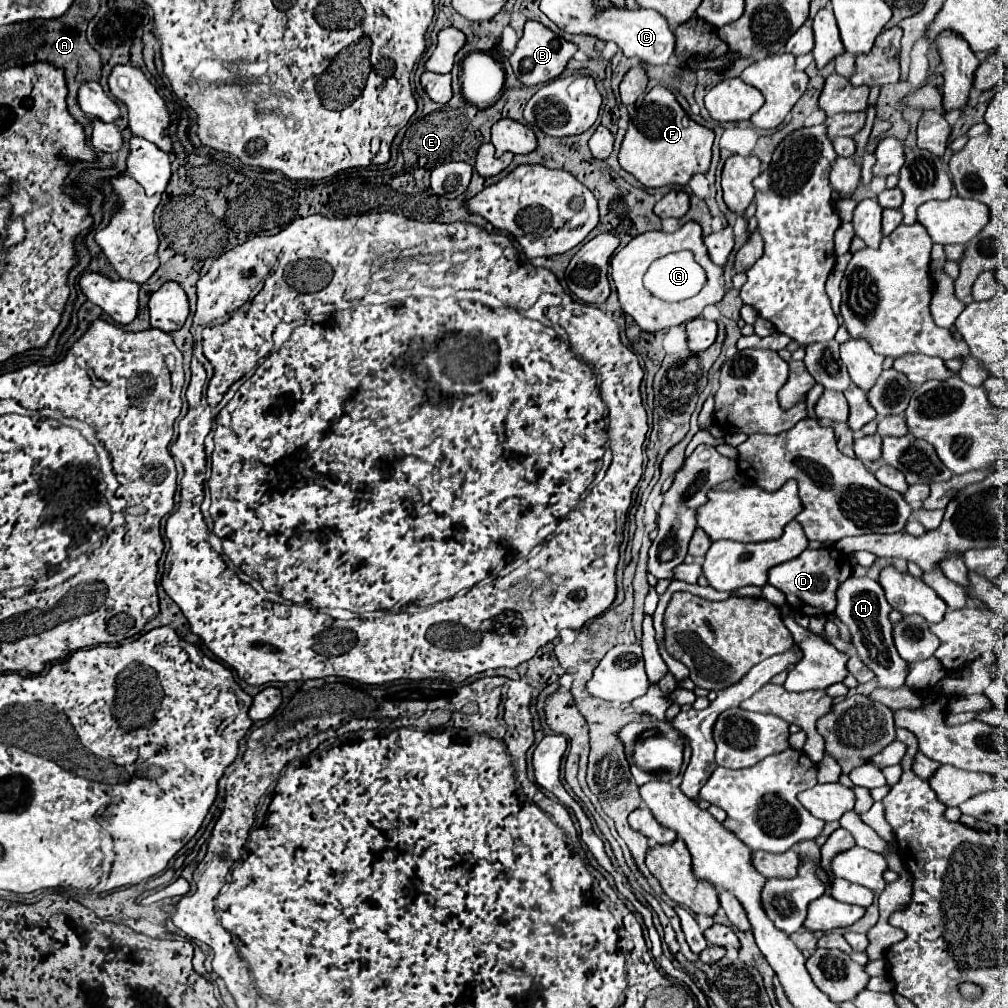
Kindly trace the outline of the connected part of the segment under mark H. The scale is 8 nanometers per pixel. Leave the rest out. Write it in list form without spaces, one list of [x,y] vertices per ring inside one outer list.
[[[850,578],[842,582],[836,590],[836,610],[834,614],[848,626],[850,630],[850,644],[854,646],[860,660],[876,674],[878,688],[898,688],[906,680],[908,664],[898,656],[892,640],[892,622],[888,620],[888,614],[892,606],[884,598],[884,590],[878,582],[870,578]]]

